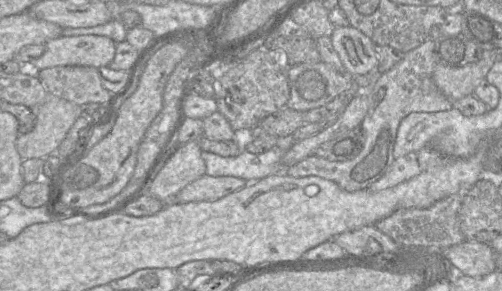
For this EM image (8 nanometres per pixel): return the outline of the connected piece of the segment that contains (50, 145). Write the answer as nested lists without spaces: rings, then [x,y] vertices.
[[[48,94],[45,101],[35,109],[36,123],[33,130],[25,134],[19,134],[16,139],[16,148],[20,157],[23,160],[40,158],[45,161],[47,156],[57,151],[81,113],[81,106],[53,94]]]

